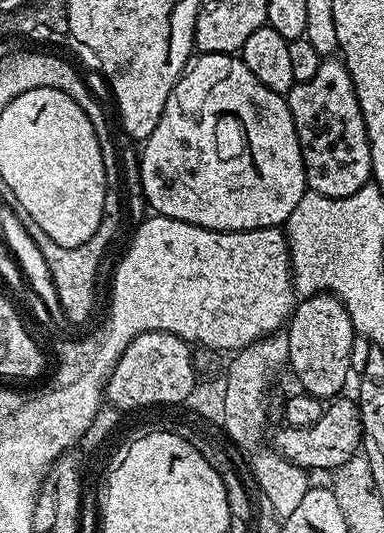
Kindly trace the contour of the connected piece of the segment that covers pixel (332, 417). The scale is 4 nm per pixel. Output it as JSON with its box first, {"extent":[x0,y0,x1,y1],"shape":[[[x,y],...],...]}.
{"extent":[273,398,362,473],"shape":[[[335,398],[323,410],[320,421],[316,421],[314,427],[283,426],[282,431],[274,435],[273,450],[310,473],[330,473],[335,467],[344,465],[354,455],[359,454],[362,446],[362,422],[358,416],[358,404],[353,398],[342,398]]]}

